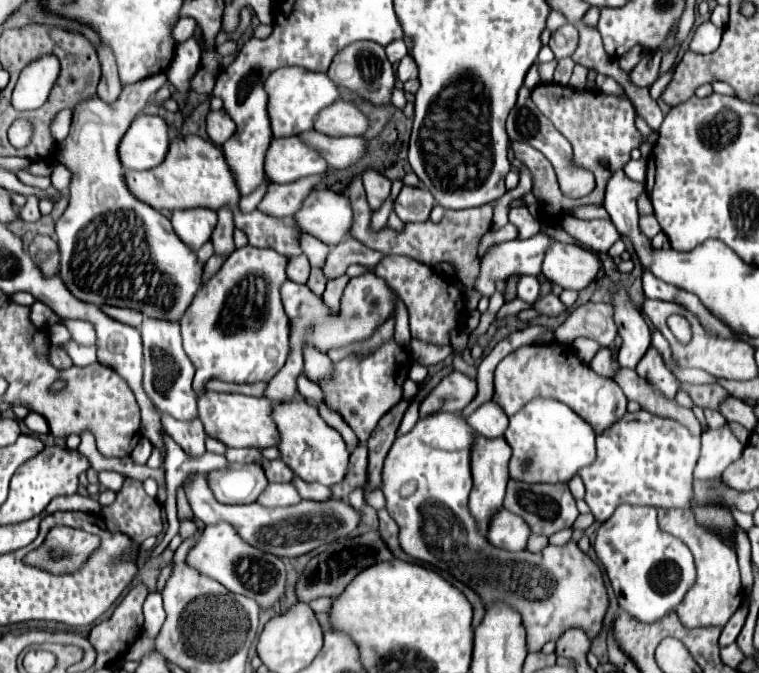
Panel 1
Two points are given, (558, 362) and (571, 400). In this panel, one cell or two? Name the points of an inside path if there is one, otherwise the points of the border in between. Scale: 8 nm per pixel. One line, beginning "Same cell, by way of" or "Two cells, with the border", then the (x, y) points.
Same cell, by way of (559, 384)

